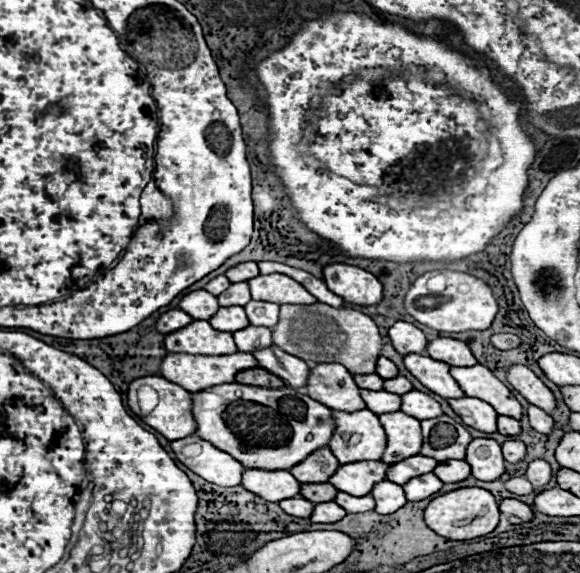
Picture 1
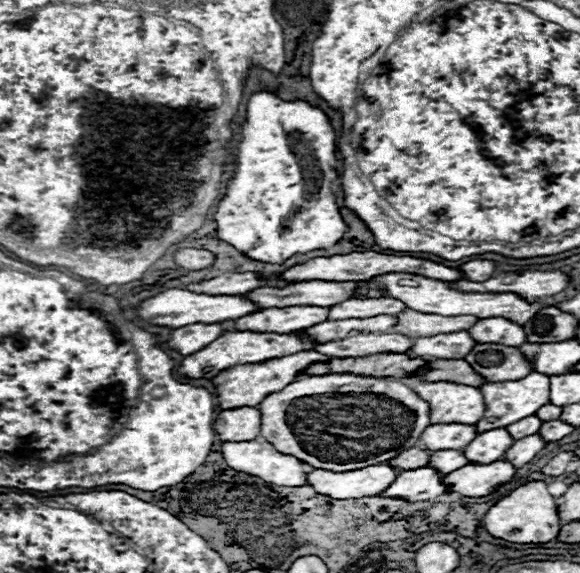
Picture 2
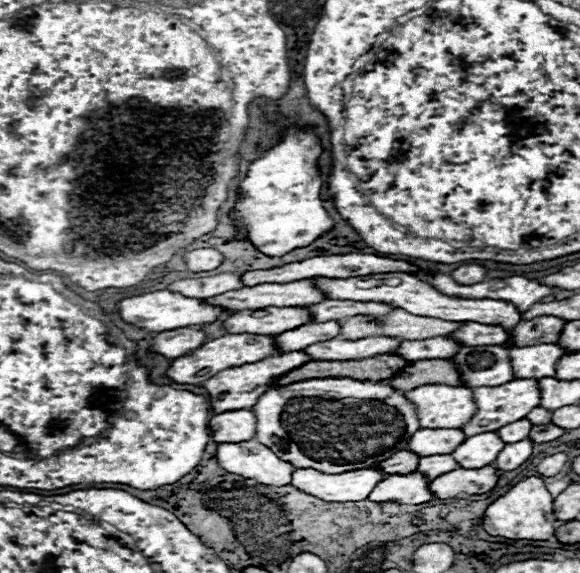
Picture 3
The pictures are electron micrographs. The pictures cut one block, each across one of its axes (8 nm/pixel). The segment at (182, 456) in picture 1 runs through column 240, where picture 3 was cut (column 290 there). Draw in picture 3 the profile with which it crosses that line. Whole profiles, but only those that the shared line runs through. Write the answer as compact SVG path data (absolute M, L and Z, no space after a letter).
M258 440L224 442L216 448L216 460L226 472L256 480L268 486L286 486L296 470L292 464L282 462L270 448Z

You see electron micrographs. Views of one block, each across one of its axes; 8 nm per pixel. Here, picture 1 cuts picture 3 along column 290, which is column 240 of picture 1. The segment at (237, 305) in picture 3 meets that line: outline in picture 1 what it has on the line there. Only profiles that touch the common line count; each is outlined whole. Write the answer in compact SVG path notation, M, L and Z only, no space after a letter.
M236 282L230 284L230 288L222 294L218 294L218 304L248 304L250 302L250 290L246 282Z

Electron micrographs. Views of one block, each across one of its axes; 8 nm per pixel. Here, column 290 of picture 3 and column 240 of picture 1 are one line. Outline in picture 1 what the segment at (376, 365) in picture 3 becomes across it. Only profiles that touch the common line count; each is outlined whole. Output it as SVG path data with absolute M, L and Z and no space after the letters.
M248 368L246 372L238 372L238 376L234 376L236 382L240 384L250 384L250 386L264 386L264 388L284 388L284 382L266 372L264 368Z

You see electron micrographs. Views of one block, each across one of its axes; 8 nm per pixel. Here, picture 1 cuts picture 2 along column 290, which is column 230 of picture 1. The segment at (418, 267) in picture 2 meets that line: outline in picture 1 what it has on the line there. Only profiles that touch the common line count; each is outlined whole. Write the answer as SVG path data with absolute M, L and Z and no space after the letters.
M242 262L242 264L236 264L232 268L226 270L226 276L232 280L232 282L246 282L254 276L258 276L258 266L252 264L252 262Z

